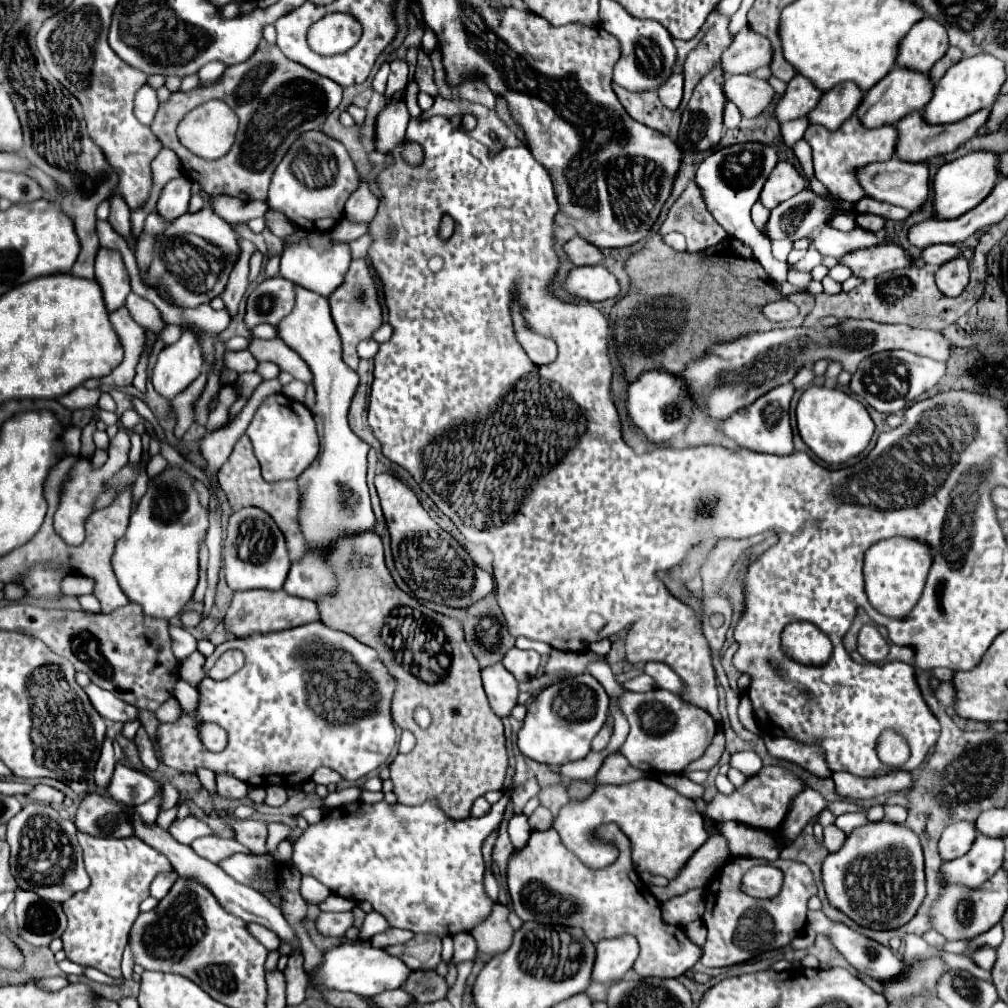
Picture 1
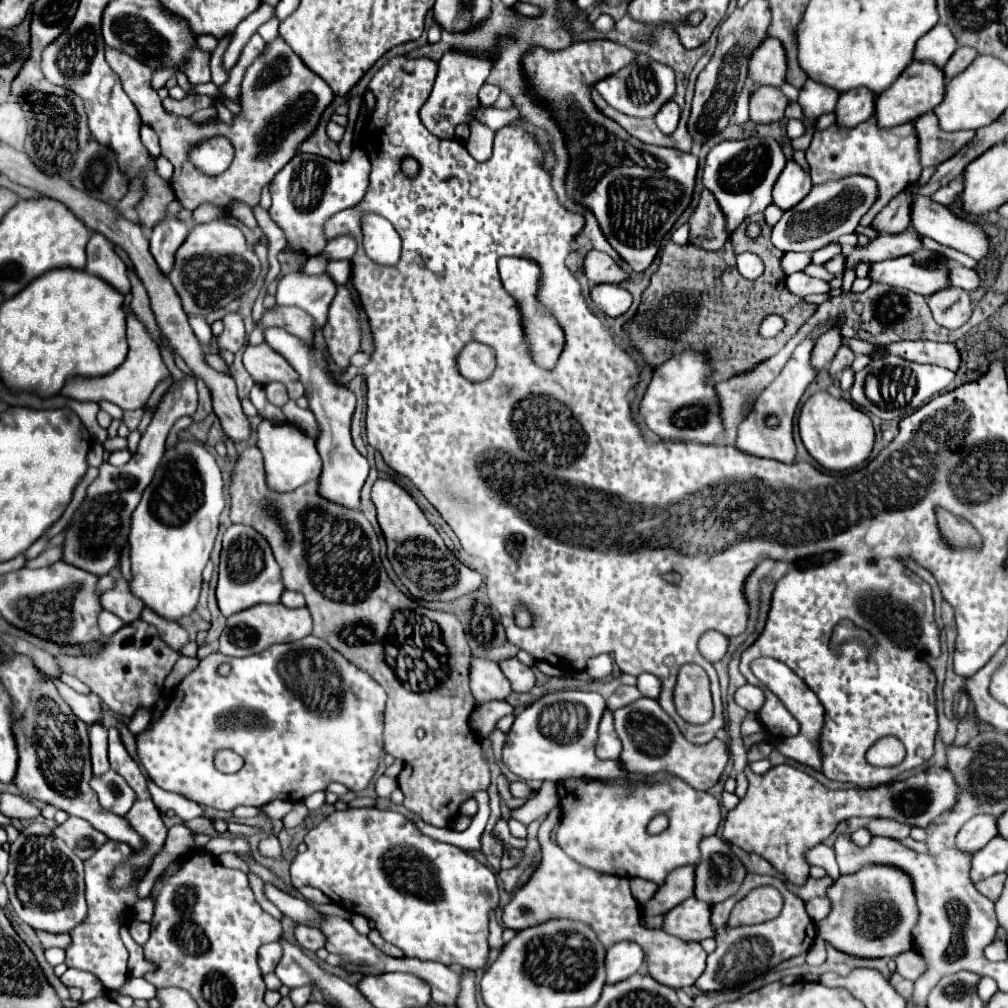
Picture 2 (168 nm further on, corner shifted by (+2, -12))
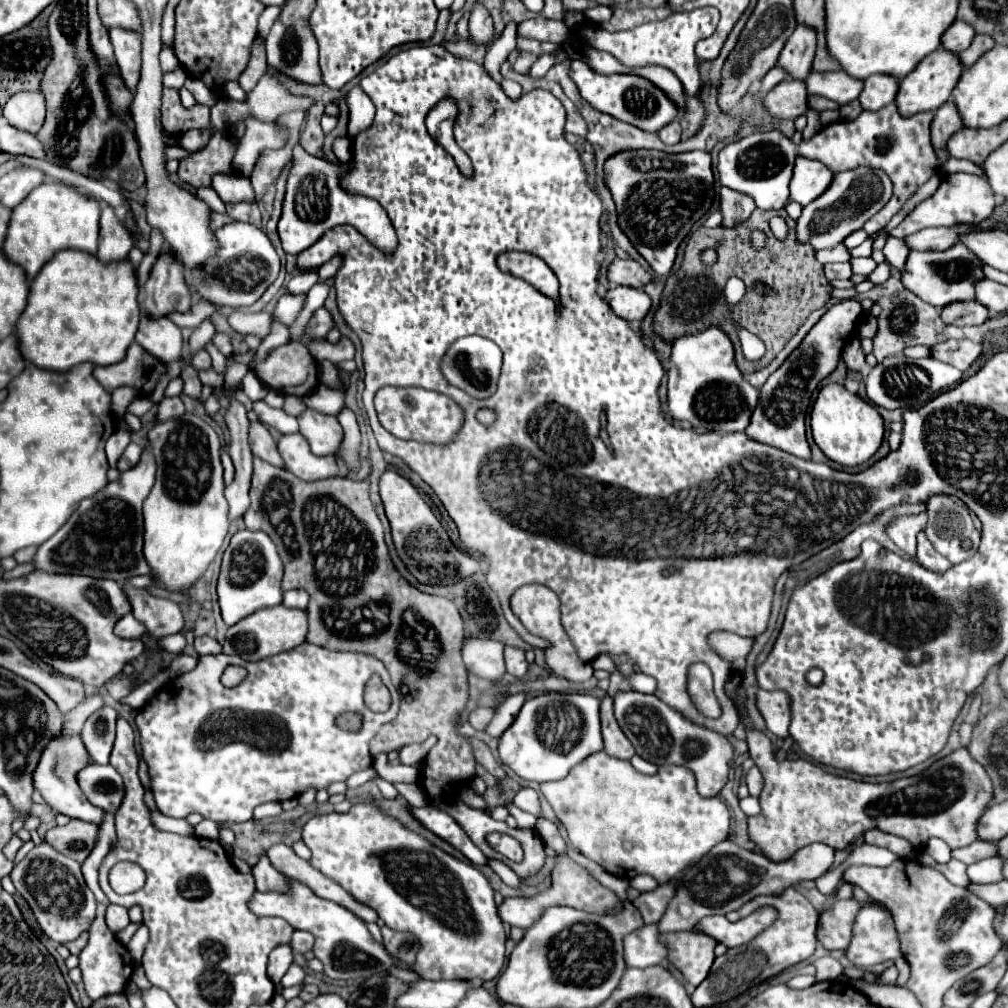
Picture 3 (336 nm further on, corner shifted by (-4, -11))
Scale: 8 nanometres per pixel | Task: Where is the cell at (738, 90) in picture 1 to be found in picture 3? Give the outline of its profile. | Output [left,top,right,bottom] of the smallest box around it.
[765,78,807,120]

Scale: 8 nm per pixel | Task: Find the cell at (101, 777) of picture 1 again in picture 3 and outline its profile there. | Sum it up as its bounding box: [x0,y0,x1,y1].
[81,706,117,764]

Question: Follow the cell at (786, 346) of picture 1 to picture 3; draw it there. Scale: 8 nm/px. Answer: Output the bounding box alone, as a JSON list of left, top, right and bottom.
[931,340,983,372]

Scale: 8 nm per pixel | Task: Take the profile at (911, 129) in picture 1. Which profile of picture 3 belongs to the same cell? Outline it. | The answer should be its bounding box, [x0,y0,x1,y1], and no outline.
[931,100,963,148]

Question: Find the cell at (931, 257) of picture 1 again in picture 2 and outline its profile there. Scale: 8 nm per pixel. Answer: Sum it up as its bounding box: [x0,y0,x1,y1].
[949,267,979,291]

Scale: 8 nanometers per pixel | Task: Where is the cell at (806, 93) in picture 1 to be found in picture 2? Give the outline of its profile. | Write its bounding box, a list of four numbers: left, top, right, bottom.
[799,79,839,119]

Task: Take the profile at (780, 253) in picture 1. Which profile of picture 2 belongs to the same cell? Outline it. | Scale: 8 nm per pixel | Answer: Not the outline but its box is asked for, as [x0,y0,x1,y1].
[781,251,811,275]

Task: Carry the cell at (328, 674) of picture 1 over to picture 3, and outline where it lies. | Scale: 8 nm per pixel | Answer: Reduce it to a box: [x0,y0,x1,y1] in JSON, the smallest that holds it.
[137,644,399,822]

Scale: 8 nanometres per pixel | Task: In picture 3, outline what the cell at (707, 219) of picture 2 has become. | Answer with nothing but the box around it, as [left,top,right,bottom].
[721,188,755,226]

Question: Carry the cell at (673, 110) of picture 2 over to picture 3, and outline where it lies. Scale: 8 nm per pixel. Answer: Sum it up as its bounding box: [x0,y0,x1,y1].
[659,120,681,144]

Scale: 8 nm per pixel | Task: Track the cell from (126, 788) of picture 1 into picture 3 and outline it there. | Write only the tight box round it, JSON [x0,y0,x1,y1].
[77,764,125,814]

